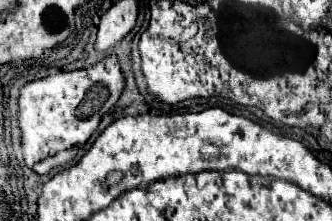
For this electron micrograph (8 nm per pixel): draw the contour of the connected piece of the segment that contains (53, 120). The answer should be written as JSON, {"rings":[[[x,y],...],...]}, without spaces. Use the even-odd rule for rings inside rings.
{"rings":[[[104,57],[80,71],[56,73],[26,83],[18,97],[18,127],[22,131],[22,155],[26,167],[38,175],[46,175],[54,167],[60,167],[62,163],[56,161],[56,155],[76,145],[84,145],[100,123],[102,105],[114,105],[122,89],[124,77],[116,57]]]}

